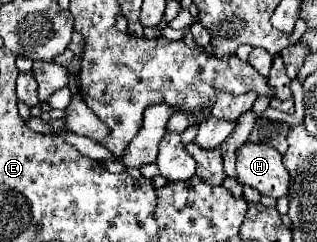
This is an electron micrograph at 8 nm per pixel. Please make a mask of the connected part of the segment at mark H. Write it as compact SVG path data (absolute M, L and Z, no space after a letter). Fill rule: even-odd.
M246 143L236 151L236 181L274 199L288 195L290 189L290 177L282 165L282 155L274 147L262 143Z

